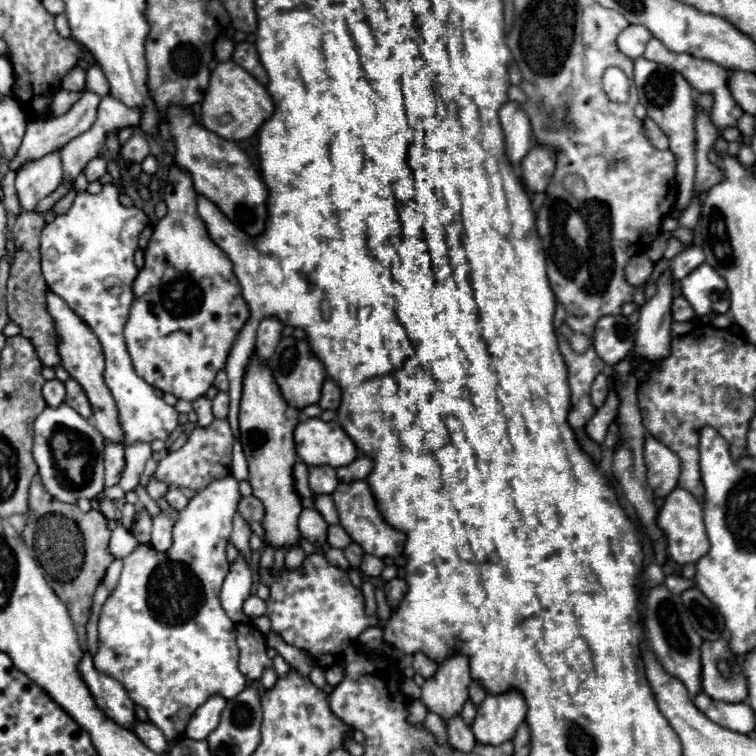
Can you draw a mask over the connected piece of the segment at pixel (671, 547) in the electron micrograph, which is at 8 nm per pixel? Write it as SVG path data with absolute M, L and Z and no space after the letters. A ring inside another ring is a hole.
M674 488L666 496L664 506L658 514L658 524L660 524L660 530L668 538L668 554L674 562L678 562L678 564L698 562L710 550L710 542L708 542L706 528L704 528L704 518L702 518L702 506L688 490Z

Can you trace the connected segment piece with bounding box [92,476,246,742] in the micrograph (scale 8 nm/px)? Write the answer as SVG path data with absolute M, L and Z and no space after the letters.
M224 476L200 490L174 524L174 544L166 552L136 546L122 562L122 574L102 606L94 668L118 680L128 696L148 712L168 742L184 736L188 720L214 694L232 698L246 686L238 670L236 624L220 606L220 588L230 570L226 544L240 500L238 480Z

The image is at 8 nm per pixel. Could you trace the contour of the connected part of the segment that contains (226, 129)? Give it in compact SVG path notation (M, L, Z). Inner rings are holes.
M232 60L220 62L214 68L210 76L208 92L202 102L202 124L208 130L216 132L218 136L226 140L244 140L244 138L250 138L262 126L262 122L268 120L272 114L274 114L274 102L268 90L252 74L248 74L244 68L240 68ZM224 114L232 114L230 124L220 124L220 116Z

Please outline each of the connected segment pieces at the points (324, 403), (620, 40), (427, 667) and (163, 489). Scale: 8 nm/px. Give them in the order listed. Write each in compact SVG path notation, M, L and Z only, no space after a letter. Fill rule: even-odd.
M326 378L324 386L322 386L322 398L320 398L318 404L324 410L338 410L338 406L340 406L340 388L334 380Z
M628 26L618 34L616 44L618 44L622 54L626 54L628 58L636 58L636 56L644 54L644 48L646 48L650 38L652 38L652 34L648 32L648 28L644 28L644 26Z
M420 652L414 654L414 670L416 670L416 674L420 674L424 678L432 678L436 674L436 668L438 668L438 664L434 660L430 660L428 656L424 656Z
M150 478L150 482L148 482L146 490L148 490L148 494L150 494L150 498L152 498L152 500L158 500L158 498L164 498L164 494L168 492L168 486L166 486L164 482L158 482L158 480Z

